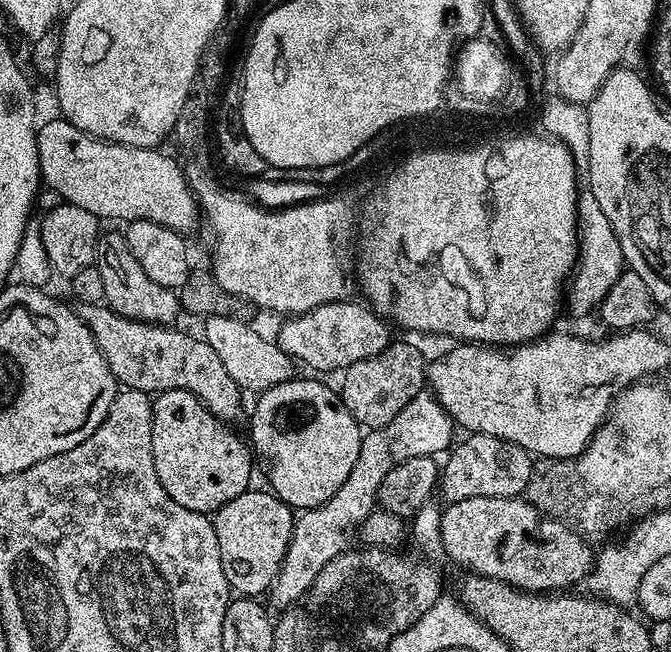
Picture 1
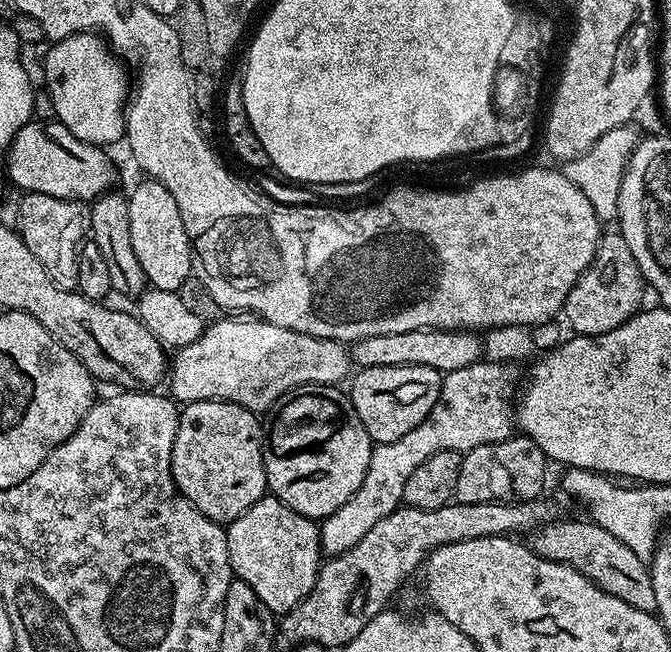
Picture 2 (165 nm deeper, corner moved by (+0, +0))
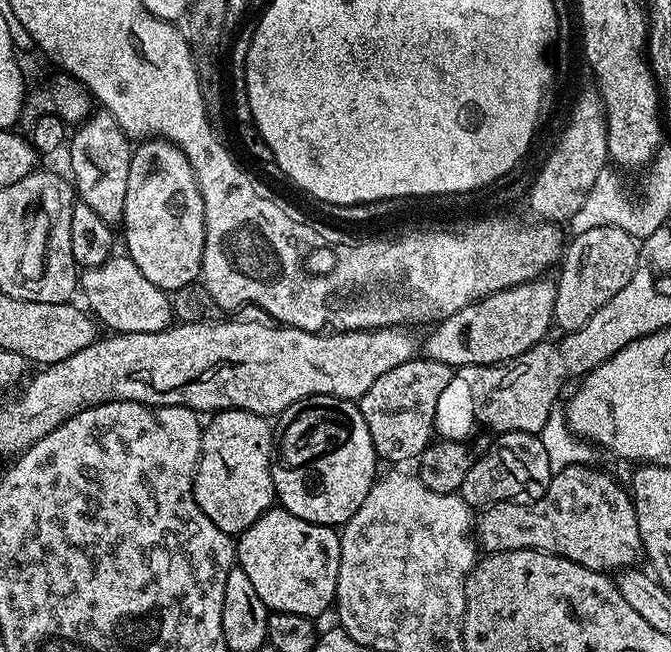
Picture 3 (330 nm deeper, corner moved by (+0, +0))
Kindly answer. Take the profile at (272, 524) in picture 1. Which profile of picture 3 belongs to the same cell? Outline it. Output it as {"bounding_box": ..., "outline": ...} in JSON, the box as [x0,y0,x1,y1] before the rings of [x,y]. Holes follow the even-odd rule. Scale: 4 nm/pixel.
{"bounding_box":[234,506,340,618],"outline":[[[273,506],[262,513],[248,529],[239,533],[234,547],[235,563],[244,571],[246,578],[250,578],[254,590],[258,590],[258,598],[262,598],[262,602],[272,612],[289,612],[317,618],[327,608],[329,611],[333,607],[340,565],[340,534],[335,527],[306,522],[285,508]]]}

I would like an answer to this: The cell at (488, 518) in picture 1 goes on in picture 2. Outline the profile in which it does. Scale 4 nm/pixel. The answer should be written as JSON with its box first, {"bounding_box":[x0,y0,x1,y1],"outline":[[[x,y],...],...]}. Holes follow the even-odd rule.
{"bounding_box":[526,519,655,613],"outline":[[[553,519],[551,522],[545,522],[539,528],[532,529],[526,543],[542,558],[562,562],[578,570],[586,578],[590,578],[590,582],[606,590],[606,594],[614,594],[622,598],[622,602],[643,612],[655,613],[652,573],[646,561],[638,558],[634,550],[630,550],[627,539],[610,530],[602,530],[602,526],[592,523],[591,519],[583,519],[556,521]]]}

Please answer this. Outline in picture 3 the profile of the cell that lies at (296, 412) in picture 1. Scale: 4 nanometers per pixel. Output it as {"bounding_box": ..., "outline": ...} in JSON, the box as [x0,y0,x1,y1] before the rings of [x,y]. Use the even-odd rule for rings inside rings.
{"bounding_box":[272,396,378,526],"outline":[[[307,396],[305,400],[294,402],[286,411],[279,413],[279,420],[280,428],[278,424],[274,432],[272,462],[272,481],[279,507],[306,522],[343,526],[354,510],[366,502],[366,494],[370,494],[370,486],[378,478],[378,457],[370,430],[360,413],[359,403],[337,396]]]}

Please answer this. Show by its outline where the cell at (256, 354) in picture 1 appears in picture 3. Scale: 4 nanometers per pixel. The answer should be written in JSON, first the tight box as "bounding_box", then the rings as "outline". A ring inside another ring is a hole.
{"bounding_box":[78,254,173,333],"outline":[[[114,254],[106,262],[83,269],[78,276],[78,288],[88,299],[91,315],[113,333],[160,332],[173,323],[169,293],[154,286],[154,282],[146,282],[142,270],[126,254]]]}

